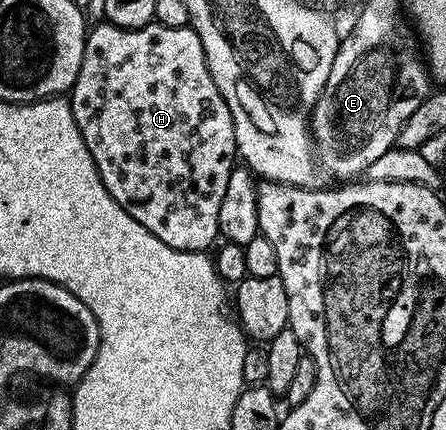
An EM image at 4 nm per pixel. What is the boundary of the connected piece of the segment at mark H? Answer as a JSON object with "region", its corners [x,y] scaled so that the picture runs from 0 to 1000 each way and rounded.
{"region":[[[238,49],[211,56],[195,77],[182,170],[173,170],[173,188],[159,200],[155,237],[164,253],[164,281],[173,281],[173,300],[182,300],[182,319],[217,384],[217,402],[226,402],[226,421],[235,421],[235,440],[244,440],[253,467],[262,467],[262,477],[271,477],[271,486],[280,486],[298,514],[316,514],[316,523],[325,523],[343,551],[361,551],[361,560],[388,579],[462,586],[484,572],[482,556],[493,553],[496,467],[513,433],[513,412],[531,386],[527,293],[522,263],[513,263],[513,244],[504,244],[504,226],[496,226],[496,207],[487,207],[478,188],[478,170],[469,170],[460,114],[435,63],[381,63],[345,49],[327,53],[316,67],[271,67]]]}

